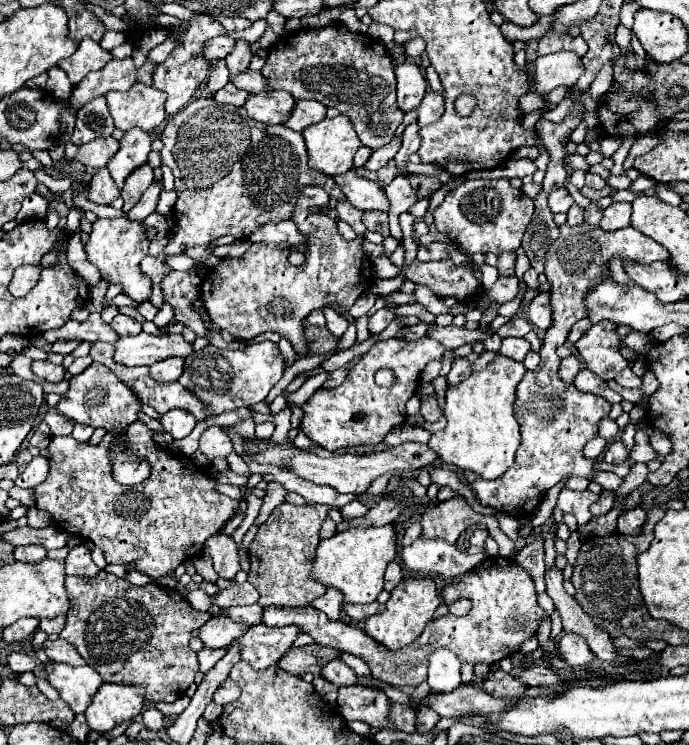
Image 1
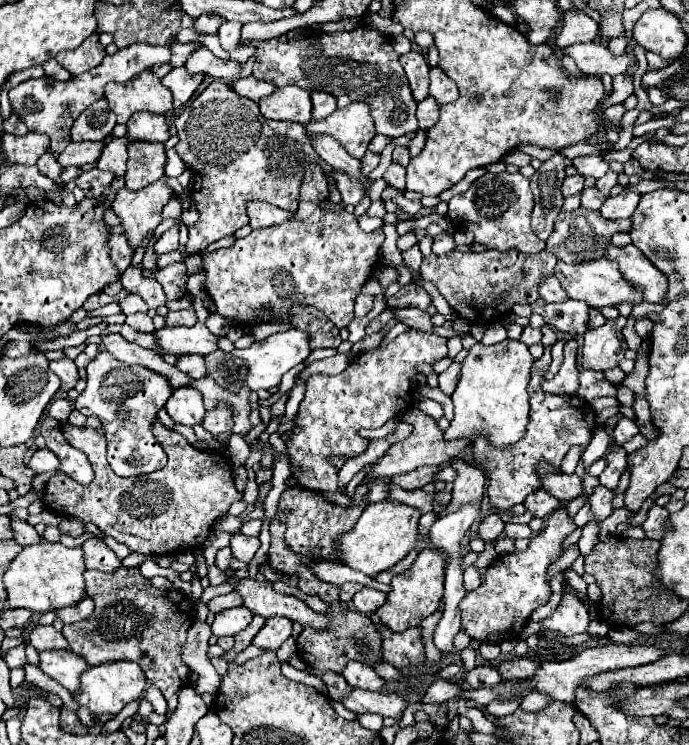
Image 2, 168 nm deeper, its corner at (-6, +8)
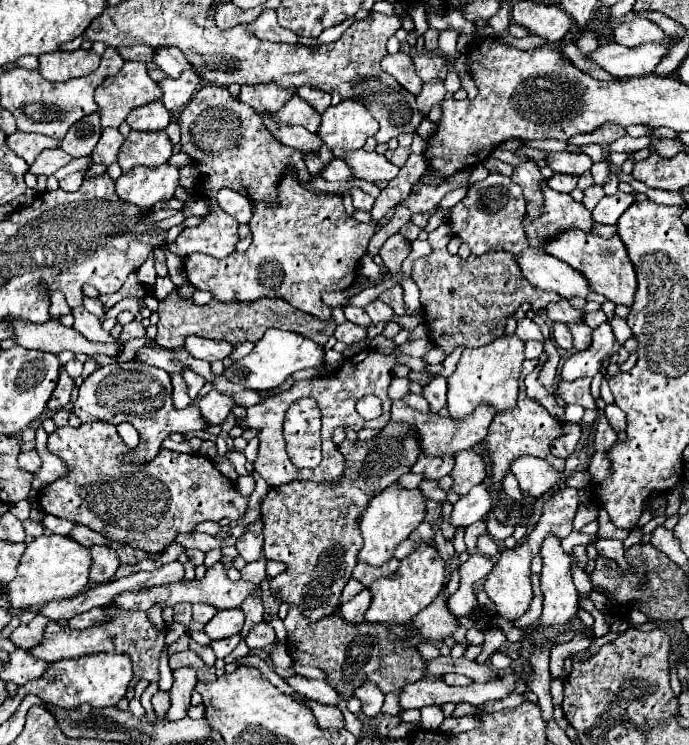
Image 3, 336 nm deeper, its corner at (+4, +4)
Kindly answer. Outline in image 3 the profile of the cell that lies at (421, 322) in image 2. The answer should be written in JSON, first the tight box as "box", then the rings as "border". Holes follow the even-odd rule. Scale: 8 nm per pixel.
{"box":[364,299,394,325],"border":[[[374,299],[372,303],[368,303],[368,305],[364,307],[364,311],[370,315],[370,319],[372,319],[374,325],[380,323],[380,321],[388,323],[388,321],[394,317],[394,311],[392,311],[386,303],[382,303],[380,299]]]}

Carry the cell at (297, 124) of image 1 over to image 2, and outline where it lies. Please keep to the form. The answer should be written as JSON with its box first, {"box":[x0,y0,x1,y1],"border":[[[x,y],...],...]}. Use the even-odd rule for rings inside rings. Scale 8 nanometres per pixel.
{"box":[312,91,336,121],"border":[[[324,91],[312,93],[312,121],[320,121],[328,117],[336,109],[336,97]]]}

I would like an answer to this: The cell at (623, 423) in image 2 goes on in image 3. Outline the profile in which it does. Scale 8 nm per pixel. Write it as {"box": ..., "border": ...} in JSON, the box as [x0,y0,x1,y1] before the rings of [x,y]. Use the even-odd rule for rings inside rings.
{"box":[604,405,626,431],"border":[[[606,405],[604,411],[606,411],[608,421],[612,421],[612,427],[616,431],[624,431],[626,429],[626,413],[618,405]]]}

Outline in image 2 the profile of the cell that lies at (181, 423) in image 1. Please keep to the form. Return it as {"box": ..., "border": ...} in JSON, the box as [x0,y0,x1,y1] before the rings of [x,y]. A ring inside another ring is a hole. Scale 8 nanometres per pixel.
{"box":[166,389,206,427],"border":[[[176,389],[166,403],[166,411],[176,423],[190,427],[202,423],[206,413],[202,395],[196,389]]]}

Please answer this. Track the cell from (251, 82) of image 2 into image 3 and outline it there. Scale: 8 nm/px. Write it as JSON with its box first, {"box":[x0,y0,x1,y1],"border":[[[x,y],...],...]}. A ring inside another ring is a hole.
{"box":[240,83,296,111],"border":[[[276,83],[248,85],[248,87],[244,85],[240,91],[240,101],[248,103],[256,111],[260,109],[276,111],[294,95],[296,95],[296,87],[280,87]]]}

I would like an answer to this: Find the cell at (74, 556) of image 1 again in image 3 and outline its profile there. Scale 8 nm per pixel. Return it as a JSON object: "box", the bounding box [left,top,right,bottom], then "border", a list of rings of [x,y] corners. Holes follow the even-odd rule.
{"box":[90,549,120,583],"border":[[[92,549],[92,559],[94,559],[94,565],[92,565],[92,573],[90,573],[90,581],[96,581],[96,583],[110,583],[110,579],[114,577],[114,573],[118,571],[120,567],[120,559],[116,555],[114,549]]]}

